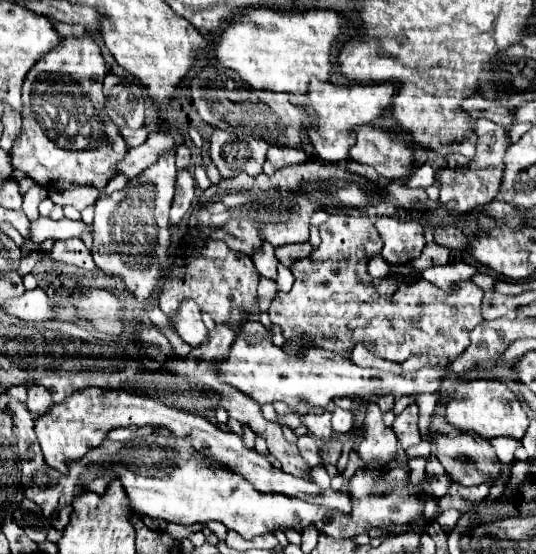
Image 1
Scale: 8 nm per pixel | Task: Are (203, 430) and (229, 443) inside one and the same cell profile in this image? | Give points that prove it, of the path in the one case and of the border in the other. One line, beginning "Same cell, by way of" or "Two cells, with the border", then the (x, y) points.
Same cell, by way of (214, 434)

